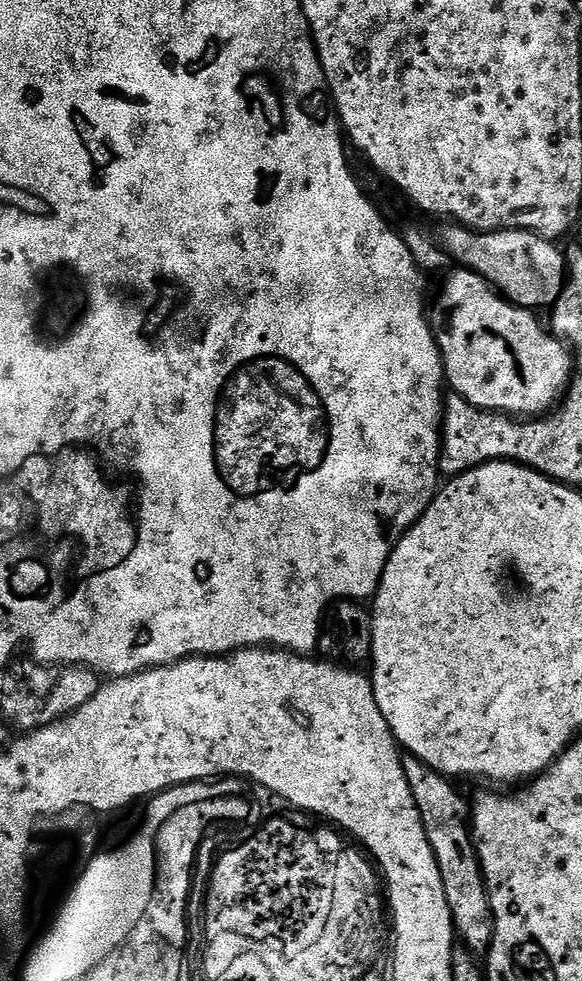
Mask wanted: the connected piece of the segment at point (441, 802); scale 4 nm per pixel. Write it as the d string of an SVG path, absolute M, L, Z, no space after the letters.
M405 755L403 762L406 782L410 782L410 794L414 794L414 802L418 806L418 814L430 842L430 850L434 850L439 873L442 875L443 892L446 894L447 905L450 906L453 927L459 939L460 936L463 939L463 945L473 955L485 955L492 944L493 914L489 906L488 891L485 889L484 874L472 841L469 801L452 786L451 779L416 756Z

